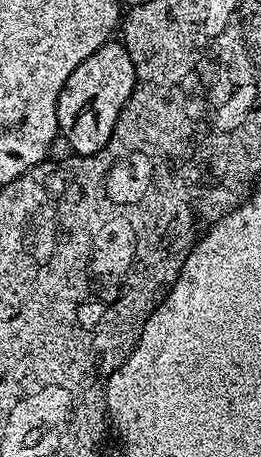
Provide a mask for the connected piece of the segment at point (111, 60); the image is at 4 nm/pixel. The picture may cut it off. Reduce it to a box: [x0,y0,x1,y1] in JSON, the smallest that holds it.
[56,41,135,155]

